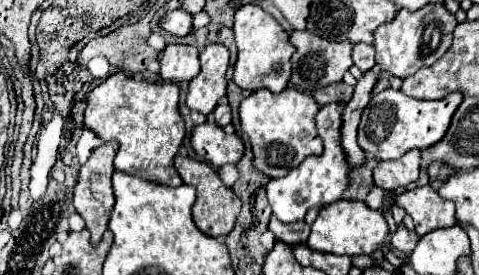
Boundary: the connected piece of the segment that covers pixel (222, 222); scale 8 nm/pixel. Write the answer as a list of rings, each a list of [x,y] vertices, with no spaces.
[[[176,155],[174,157],[174,167],[176,167],[178,175],[182,177],[182,181],[186,185],[196,187],[196,203],[192,207],[192,217],[194,217],[196,227],[202,233],[206,233],[208,237],[224,237],[224,235],[228,235],[232,231],[232,227],[234,227],[234,221],[236,221],[238,213],[240,213],[240,199],[236,197],[236,193],[230,187],[226,187],[220,181],[216,169],[212,169],[204,161],[196,161],[192,157]]]

